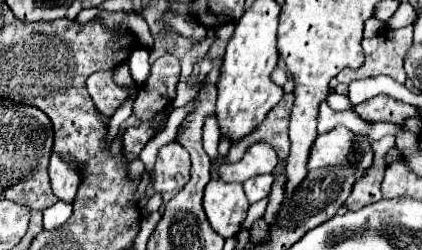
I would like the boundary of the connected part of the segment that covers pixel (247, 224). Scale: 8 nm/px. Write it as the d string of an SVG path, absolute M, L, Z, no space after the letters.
M268 197L258 201L257 203L250 205L248 212L247 212L246 220L244 220L241 226L241 230L243 228L251 228L252 224L256 220L263 217L267 203L268 203Z

